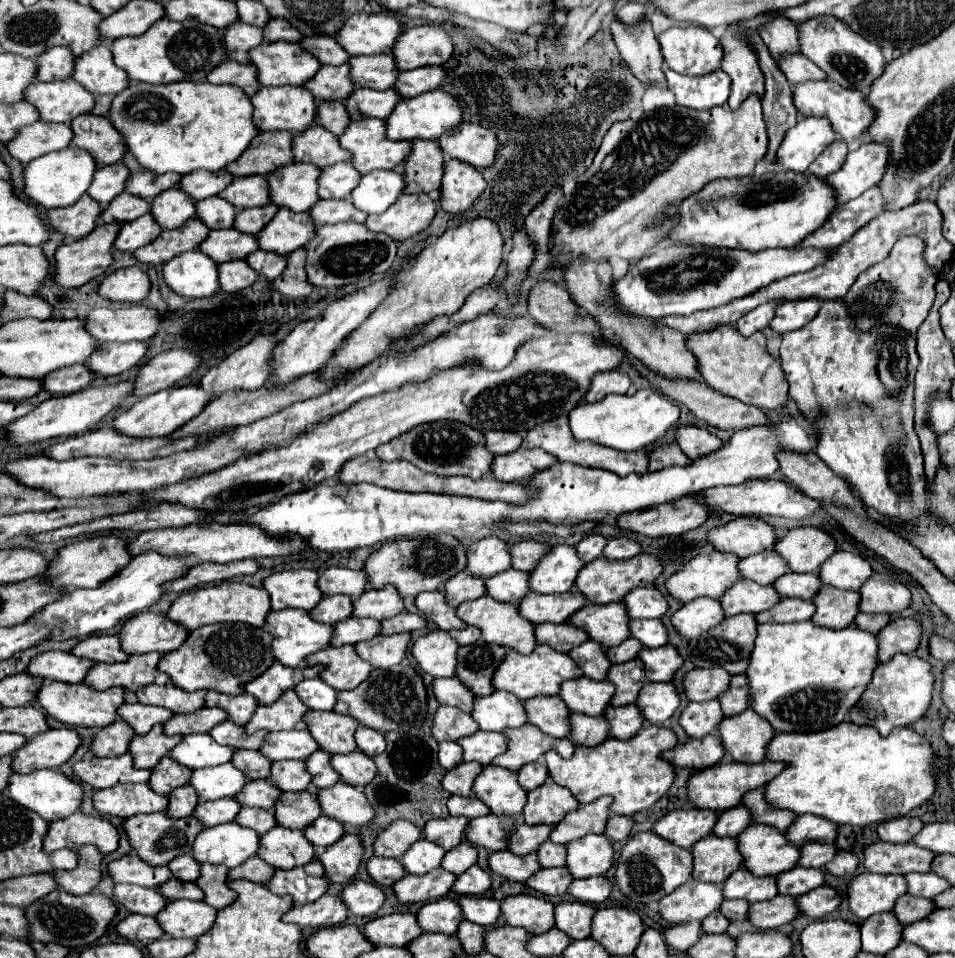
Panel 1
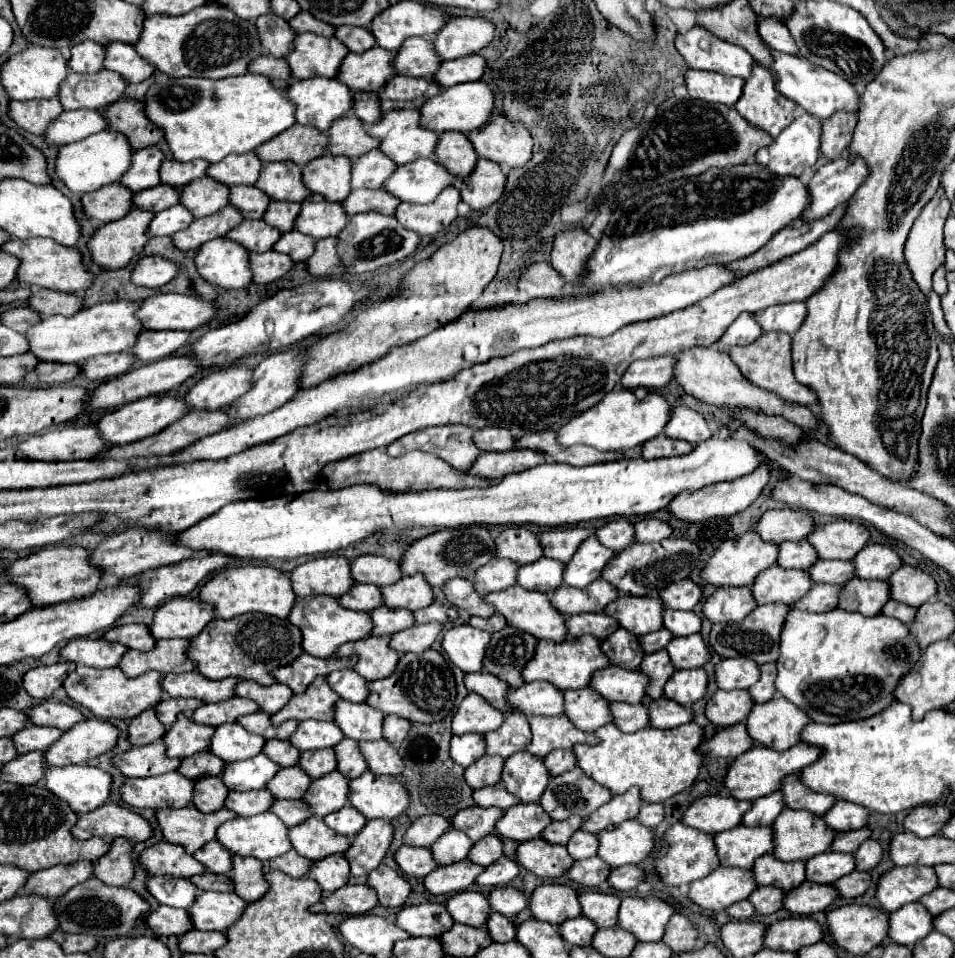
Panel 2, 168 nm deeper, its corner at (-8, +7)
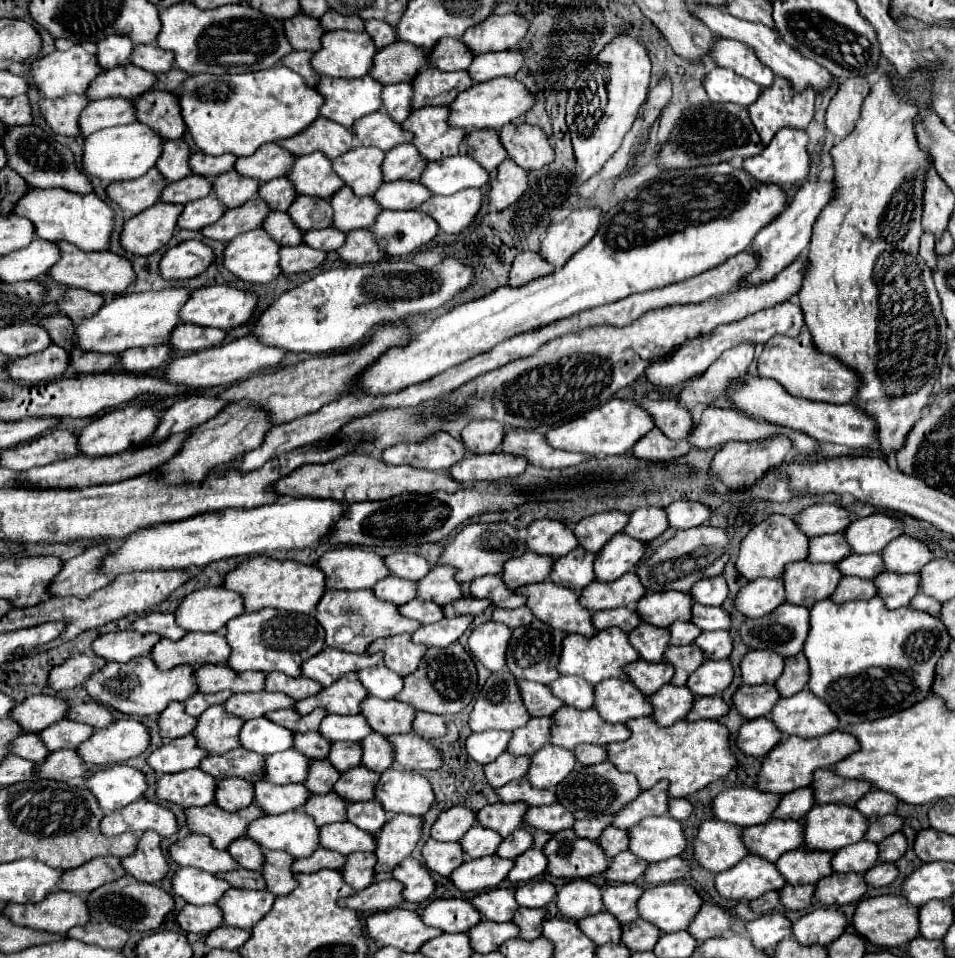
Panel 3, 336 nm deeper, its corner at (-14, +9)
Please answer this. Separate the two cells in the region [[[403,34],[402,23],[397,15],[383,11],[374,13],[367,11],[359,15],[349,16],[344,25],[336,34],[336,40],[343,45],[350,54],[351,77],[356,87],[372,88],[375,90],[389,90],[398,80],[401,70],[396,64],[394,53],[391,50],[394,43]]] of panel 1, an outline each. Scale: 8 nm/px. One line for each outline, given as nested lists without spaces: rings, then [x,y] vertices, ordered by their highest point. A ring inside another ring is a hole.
[[[367,11],[349,16],[335,38],[351,57],[356,57],[389,53],[400,34],[403,26],[397,15]]]
[[[393,52],[350,58],[351,77],[356,87],[389,90],[398,80],[401,70]]]

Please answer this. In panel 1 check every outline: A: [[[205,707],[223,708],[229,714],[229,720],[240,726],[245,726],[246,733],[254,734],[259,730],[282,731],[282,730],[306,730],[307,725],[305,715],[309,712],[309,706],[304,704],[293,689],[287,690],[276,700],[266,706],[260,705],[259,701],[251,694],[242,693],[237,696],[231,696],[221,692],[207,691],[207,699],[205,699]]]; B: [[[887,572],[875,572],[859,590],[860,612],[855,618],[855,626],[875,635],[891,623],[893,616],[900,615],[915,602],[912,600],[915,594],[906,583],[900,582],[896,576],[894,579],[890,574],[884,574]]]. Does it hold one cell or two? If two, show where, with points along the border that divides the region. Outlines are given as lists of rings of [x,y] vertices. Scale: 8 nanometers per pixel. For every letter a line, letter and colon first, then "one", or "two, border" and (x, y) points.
A: two, border (261, 706), (251, 716), (244, 725)
B: two, border (860, 612), (888, 613), (892, 616)

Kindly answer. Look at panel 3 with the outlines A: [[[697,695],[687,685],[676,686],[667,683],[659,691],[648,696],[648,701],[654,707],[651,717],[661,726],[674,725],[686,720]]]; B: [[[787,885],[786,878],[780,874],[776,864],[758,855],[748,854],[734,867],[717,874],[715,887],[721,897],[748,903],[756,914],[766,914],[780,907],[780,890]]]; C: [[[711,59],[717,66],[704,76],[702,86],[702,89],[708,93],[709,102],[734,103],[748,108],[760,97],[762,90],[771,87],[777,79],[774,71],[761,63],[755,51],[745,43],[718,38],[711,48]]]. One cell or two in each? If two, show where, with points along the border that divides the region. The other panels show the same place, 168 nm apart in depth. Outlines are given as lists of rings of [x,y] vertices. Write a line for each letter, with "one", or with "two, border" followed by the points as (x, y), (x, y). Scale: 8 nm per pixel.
A: one
B: two, border (778, 890), (769, 890), (753, 898), (748, 903)
C: two, border (717, 66), (729, 67), (738, 74), (753, 80), (763, 88)

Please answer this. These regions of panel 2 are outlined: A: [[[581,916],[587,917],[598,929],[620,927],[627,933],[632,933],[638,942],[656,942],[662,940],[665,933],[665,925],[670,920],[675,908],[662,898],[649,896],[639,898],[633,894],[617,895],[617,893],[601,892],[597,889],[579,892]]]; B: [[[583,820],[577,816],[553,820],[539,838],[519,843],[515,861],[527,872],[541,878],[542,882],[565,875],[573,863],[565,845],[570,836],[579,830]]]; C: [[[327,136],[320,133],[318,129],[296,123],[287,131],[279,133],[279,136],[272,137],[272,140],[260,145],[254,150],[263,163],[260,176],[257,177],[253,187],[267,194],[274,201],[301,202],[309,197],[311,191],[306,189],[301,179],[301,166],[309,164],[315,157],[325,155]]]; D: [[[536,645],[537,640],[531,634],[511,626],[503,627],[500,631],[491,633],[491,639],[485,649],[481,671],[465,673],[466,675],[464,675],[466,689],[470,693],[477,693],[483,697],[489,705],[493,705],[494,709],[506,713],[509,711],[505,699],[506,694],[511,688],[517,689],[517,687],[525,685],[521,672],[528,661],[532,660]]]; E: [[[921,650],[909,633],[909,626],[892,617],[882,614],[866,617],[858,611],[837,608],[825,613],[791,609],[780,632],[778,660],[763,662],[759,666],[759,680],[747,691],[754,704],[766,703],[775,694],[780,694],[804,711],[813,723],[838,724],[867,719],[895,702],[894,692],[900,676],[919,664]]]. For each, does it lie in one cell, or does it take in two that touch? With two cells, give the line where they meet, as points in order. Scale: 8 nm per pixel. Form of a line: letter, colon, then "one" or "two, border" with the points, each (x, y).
A: two, border (622, 895), (617, 910), (617, 925)
B: two, border (539, 838), (541, 837), (546, 841), (564, 845)
C: two, border (263, 164), (271, 161), (292, 160), (300, 166)
D: two, border (481, 670), (483, 669), (491, 674), (495, 674), (511, 687)
E: two, border (775, 662), (774, 688), (777, 693)

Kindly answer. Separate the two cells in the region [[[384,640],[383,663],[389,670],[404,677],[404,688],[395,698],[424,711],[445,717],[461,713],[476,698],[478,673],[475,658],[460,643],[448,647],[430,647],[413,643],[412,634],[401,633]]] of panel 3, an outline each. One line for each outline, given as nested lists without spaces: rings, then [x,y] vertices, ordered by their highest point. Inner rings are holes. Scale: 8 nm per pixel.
[[[406,633],[385,637],[383,640],[385,667],[403,677],[418,669],[427,645],[413,643],[412,634]]]
[[[458,642],[448,647],[427,648],[418,669],[404,677],[404,688],[395,699],[408,703],[417,711],[445,717],[461,713],[476,698],[478,673],[475,662],[475,658]]]

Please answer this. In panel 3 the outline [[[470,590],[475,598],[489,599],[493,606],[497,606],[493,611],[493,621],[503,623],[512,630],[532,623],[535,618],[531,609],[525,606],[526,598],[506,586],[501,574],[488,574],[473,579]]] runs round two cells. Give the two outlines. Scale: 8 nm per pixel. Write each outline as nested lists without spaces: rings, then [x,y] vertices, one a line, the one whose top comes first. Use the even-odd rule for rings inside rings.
[[[488,574],[471,581],[470,590],[478,599],[489,599],[493,606],[503,609],[515,609],[527,603],[523,595],[506,586],[501,574]]]
[[[526,606],[517,607],[515,609],[503,609],[497,607],[493,613],[493,621],[503,623],[512,630],[532,623],[535,618],[531,609]]]

